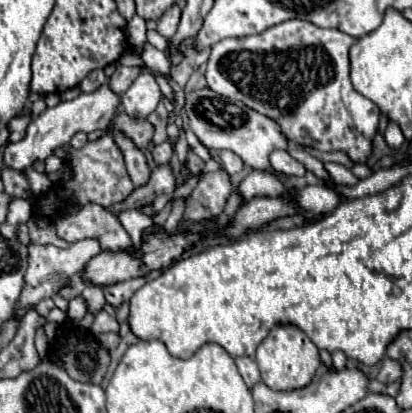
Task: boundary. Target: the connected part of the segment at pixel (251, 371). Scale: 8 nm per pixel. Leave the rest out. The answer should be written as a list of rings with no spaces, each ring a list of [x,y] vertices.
[[[238,357],[236,367],[238,367],[244,383],[248,385],[248,389],[252,389],[256,383],[260,383],[260,371],[258,371],[258,365],[252,357]]]

